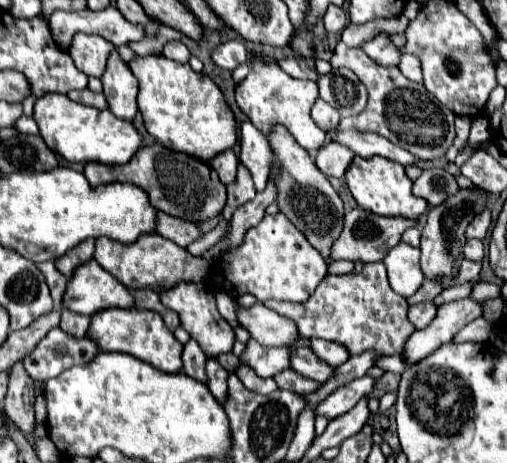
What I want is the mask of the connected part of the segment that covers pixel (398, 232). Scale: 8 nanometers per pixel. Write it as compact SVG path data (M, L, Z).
M356 207L356 209L352 209L344 215L342 233L330 247L330 261L340 261L340 259L346 259L346 261L352 261L352 263L382 261L386 257L386 253L394 245L400 243L402 233L412 225L416 225L416 223L412 219L406 219L406 217L392 217L390 219L390 217L380 217L380 215L374 215L370 211Z

